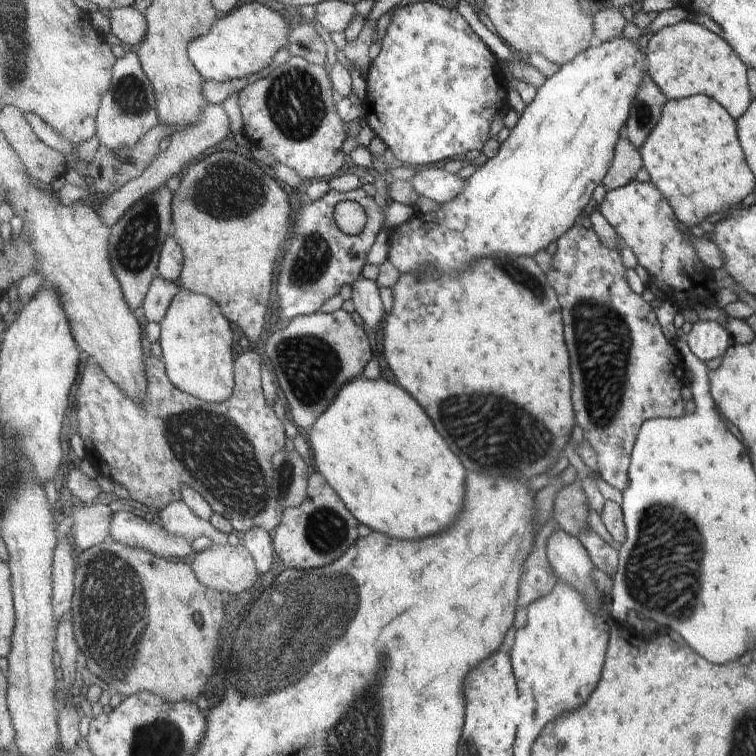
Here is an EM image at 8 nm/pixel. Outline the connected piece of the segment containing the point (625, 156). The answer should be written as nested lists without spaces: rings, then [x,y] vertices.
[[[619,133],[619,140],[615,143],[613,158],[601,184],[608,190],[625,186],[635,178],[635,173],[642,167],[638,150],[631,146],[631,142]]]

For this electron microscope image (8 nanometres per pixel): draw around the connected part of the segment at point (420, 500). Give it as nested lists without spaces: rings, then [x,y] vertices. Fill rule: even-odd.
[[[362,375],[359,378],[355,378],[355,380],[351,380],[351,382],[347,382],[338,393],[338,396],[332,401],[331,406],[315,422],[316,425],[307,430],[308,443],[313,449],[316,467],[339,493],[339,496],[343,498],[343,502],[347,502],[347,508],[355,514],[355,518],[359,518],[359,522],[367,524],[371,530],[377,530],[377,532],[387,534],[387,536],[397,538],[397,540],[417,540],[417,538],[427,538],[429,534],[443,532],[445,528],[449,528],[455,522],[455,518],[459,516],[459,512],[463,510],[463,504],[465,504],[467,470],[461,464],[461,460],[453,454],[453,450],[449,448],[449,444],[445,442],[445,438],[437,432],[437,428],[433,426],[431,418],[417,404],[417,400],[399,384],[395,385],[383,378],[370,380],[364,378]]]

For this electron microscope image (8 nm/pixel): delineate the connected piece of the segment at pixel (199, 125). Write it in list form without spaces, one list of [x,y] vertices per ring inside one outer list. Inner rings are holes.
[[[209,103],[207,110],[203,109],[203,118],[199,118],[199,122],[195,122],[195,126],[189,126],[183,132],[177,132],[177,134],[172,135],[168,139],[168,142],[164,146],[164,151],[145,170],[143,176],[131,180],[119,192],[109,194],[107,198],[100,199],[96,209],[103,222],[107,226],[115,226],[131,206],[137,204],[137,202],[141,202],[145,196],[151,196],[157,188],[161,188],[172,176],[181,178],[181,170],[183,170],[183,166],[187,162],[189,166],[189,162],[197,160],[207,148],[213,148],[213,146],[221,144],[229,134],[231,134],[231,118],[225,112],[225,107]]]

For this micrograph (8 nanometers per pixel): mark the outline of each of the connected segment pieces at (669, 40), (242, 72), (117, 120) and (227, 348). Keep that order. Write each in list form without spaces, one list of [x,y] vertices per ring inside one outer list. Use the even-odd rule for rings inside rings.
[[[687,19],[654,31],[644,51],[647,74],[667,99],[681,100],[705,95],[722,106],[733,120],[739,118],[751,102],[746,66],[717,34]]]
[[[251,1],[229,14],[219,16],[211,28],[211,34],[191,42],[190,56],[203,78],[227,84],[234,80],[252,78],[268,68],[273,56],[287,46],[291,33],[292,27],[284,14]]]
[[[135,50],[127,52],[114,66],[114,84],[105,93],[99,109],[96,136],[100,145],[111,150],[135,148],[143,136],[161,123],[157,110],[158,98],[150,78],[143,68],[142,60]]]
[[[183,287],[173,299],[167,316],[163,318],[160,326],[159,342],[163,352],[162,358],[166,362],[167,374],[174,386],[209,404],[227,402],[233,396],[236,385],[233,344],[236,344],[237,340],[231,328],[230,319],[223,314],[219,302],[215,302],[205,294],[191,292]]]

